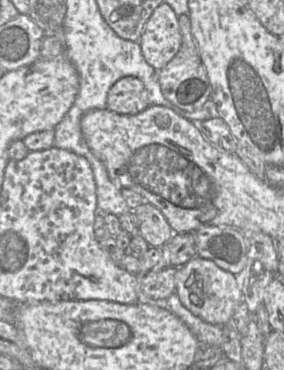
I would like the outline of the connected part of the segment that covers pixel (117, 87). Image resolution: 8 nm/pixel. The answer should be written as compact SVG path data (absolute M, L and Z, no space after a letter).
M122 77L108 91L106 108L115 113L133 115L149 105L147 90L136 77Z

